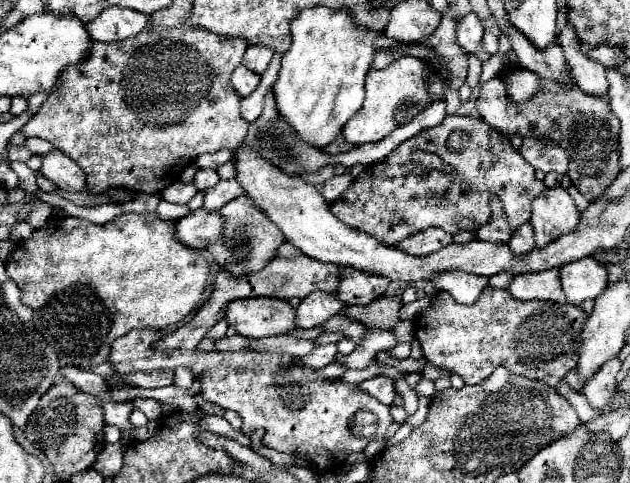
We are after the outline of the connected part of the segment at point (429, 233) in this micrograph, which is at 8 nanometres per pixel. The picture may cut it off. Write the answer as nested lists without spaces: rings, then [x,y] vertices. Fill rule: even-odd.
[[[425,229],[421,233],[409,235],[405,241],[397,243],[397,249],[405,249],[405,253],[413,253],[415,257],[425,257],[429,253],[437,253],[453,239],[443,229]]]

